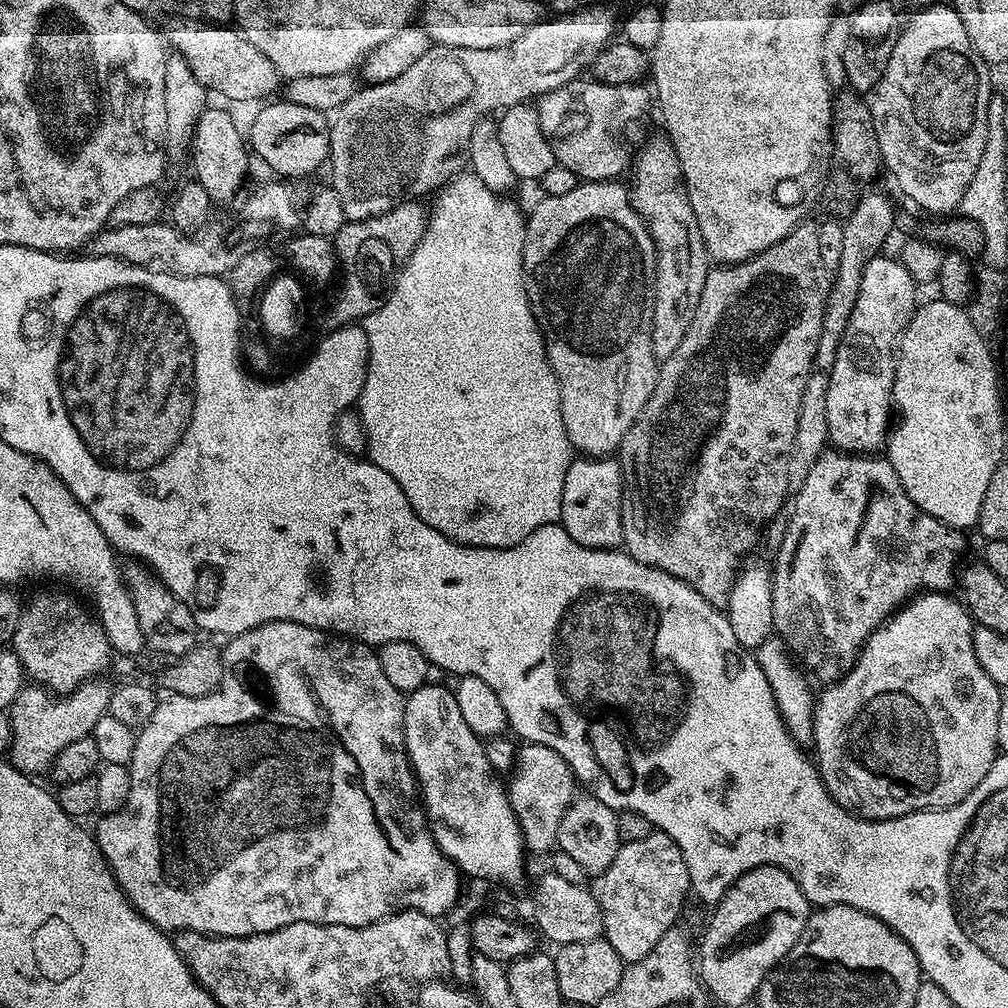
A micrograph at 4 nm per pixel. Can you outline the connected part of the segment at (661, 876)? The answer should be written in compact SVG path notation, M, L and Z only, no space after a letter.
M654 830L639 842L621 843L614 862L598 877L603 939L618 950L625 965L638 962L658 946L658 938L677 923L692 883L682 850L670 837Z

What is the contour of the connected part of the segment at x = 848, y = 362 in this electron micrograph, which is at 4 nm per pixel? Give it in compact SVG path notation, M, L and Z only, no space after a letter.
M881 254L866 266L858 302L854 302L826 390L826 422L833 449L849 454L876 454L885 447L894 416L892 387L898 341L917 310L916 288L918 281L906 270L903 259L891 260L887 254Z

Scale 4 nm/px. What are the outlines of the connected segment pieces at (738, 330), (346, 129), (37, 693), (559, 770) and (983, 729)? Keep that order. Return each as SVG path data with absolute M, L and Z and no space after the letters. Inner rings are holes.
M808 223L797 224L794 230L790 230L790 234L786 234L786 238L782 238L782 242L762 250L741 264L709 267L706 286L702 286L702 298L698 298L698 310L694 310L694 322L690 322L690 330L686 330L686 338L682 338L678 350L674 350L674 354L670 354L670 358L659 365L654 394L650 394L650 402L646 402L618 449L618 463L624 475L623 551L648 568L657 568L684 580L694 590L698 590L698 594L702 594L706 602L717 606L727 605L732 584L742 567L740 559L747 552L754 551L759 540L761 543L762 533L767 529L768 523L782 511L790 496L788 483L794 434L798 430L798 410L802 406L802 390L806 390L814 354L818 350L818 338L822 334L822 314L826 310L830 287L830 273L826 270L826 262L822 262L818 247L818 227L815 223Z
M585 6L575 12L560 14L552 19L556 20L545 19L541 23L532 25L526 30L526 34L522 34L522 38L516 38L514 42L510 42L510 46L498 46L494 50L466 50L465 48L445 48L443 46L430 47L426 50L426 54L422 54L422 58L418 58L418 62L414 62L414 66L410 66L405 72L398 74L398 78L381 84L368 84L367 86L357 87L356 93L350 98L346 98L346 102L342 102L342 106L336 108L330 120L330 169L332 168L330 187L336 191L338 199L342 201L345 221L366 220L381 216L408 200L419 201L424 198L420 196L434 191L435 188L437 190L443 189L463 169L460 167L465 167L464 155L468 151L468 140L472 136L474 126L478 126L480 120L492 114L488 112L497 111L496 113L499 113L501 110L513 108L516 104L527 104L535 101L541 96L558 90L558 86L566 86L581 74L587 73L592 67L594 58L598 58L600 51L608 47L613 39L612 31L615 28L617 31L618 28L618 16L616 20L615 14L608 8Z
M104 678L88 680L64 695L50 694L43 686L25 687L7 709L8 721L12 724L11 764L29 774L47 773L54 758L58 758L70 742L91 736L94 726L106 715L111 697L112 688Z
M525 743L515 753L515 765L506 784L508 801L520 823L520 833L524 835L524 847L529 853L551 853L557 847L558 826L566 810L577 799L578 781L570 766L550 746Z
M927 590L913 596L903 607L893 612L876 631L868 635L868 641L860 649L859 657L850 671L841 680L829 683L825 687L828 689L821 696L819 693L815 697L816 711L812 714L812 744L814 749L816 748L816 752L814 751L814 763L820 769L820 776L824 779L824 785L828 788L828 793L848 812L854 812L857 816L864 816L868 820L889 820L890 818L905 816L911 812L926 812L934 808L949 808L958 802L962 802L966 798L966 794L970 794L970 790L974 790L974 786L978 786L978 782L982 782L982 778L986 778L990 766L996 761L998 755L998 714L1000 713L1000 693L1002 688L1001 685L994 682L994 678L990 678L990 674L986 674L986 670L982 670L982 662L978 662L978 654L974 654L974 638L972 637L974 621L963 603L955 595L953 596L948 592L930 592Z

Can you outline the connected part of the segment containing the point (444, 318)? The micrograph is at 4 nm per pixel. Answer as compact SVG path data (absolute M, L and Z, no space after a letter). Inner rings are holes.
M471 174L457 175L440 195L436 209L431 209L418 246L388 293L387 302L362 321L370 346L368 373L358 401L358 415L367 440L366 456L386 470L398 486L402 486L402 494L406 494L406 502L410 502L412 512L422 518L426 526L434 526L438 534L446 534L446 538L465 544L467 548L509 548L530 538L534 530L559 521L566 470L573 462L574 449L562 422L560 379L550 366L544 335L540 333L540 324L534 318L528 301L524 278L524 239L528 237L525 213L520 213L508 198L491 192L477 176Z

